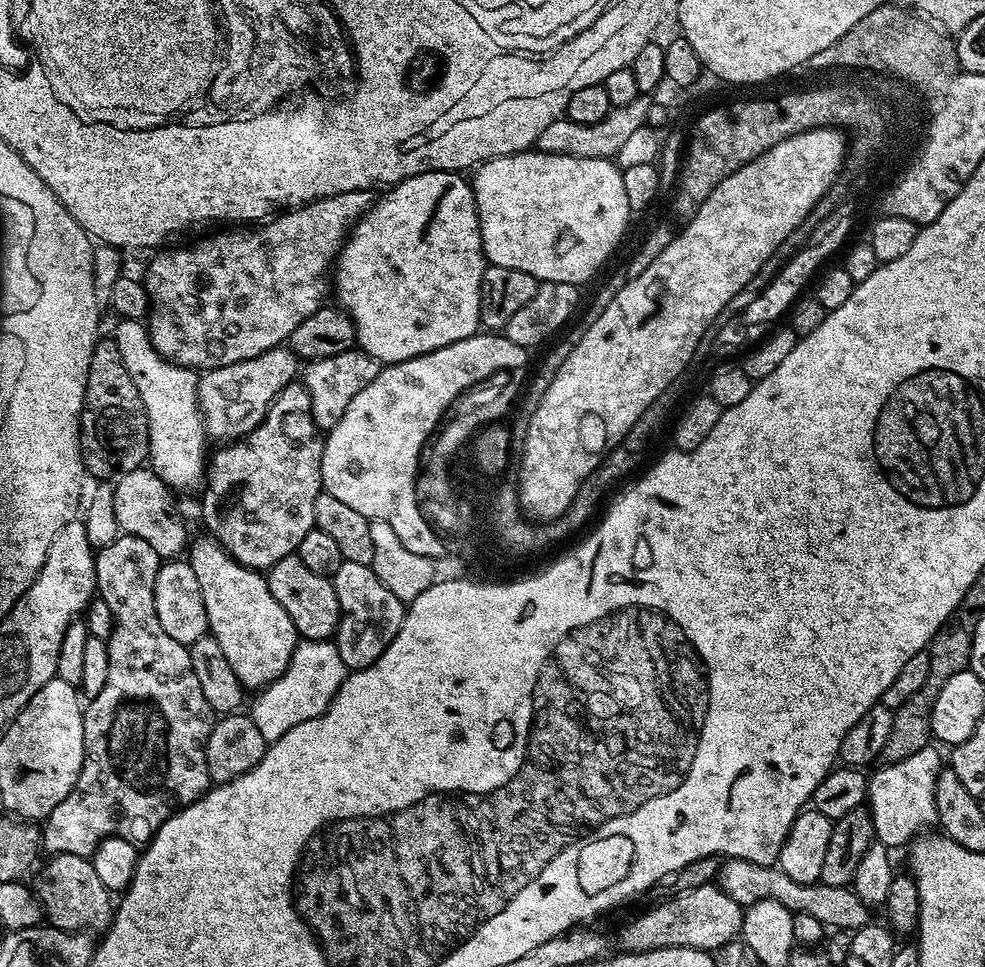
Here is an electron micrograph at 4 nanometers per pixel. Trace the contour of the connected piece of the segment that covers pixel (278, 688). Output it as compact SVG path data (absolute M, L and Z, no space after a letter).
M301 639L284 673L273 684L265 684L255 693L256 701L250 715L262 738L269 742L277 740L286 734L286 730L294 730L301 722L321 716L330 706L334 694L338 694L349 671L332 640Z

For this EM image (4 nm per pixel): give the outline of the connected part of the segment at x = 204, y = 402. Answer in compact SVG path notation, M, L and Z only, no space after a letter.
M288 346L268 349L249 361L205 371L200 376L198 396L207 435L220 440L216 442L231 442L248 436L266 418L280 391L297 376L298 357Z

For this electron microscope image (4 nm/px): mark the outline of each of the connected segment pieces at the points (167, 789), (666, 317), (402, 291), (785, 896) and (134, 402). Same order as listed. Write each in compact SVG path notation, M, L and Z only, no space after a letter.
M96 560L96 590L99 599L110 606L110 614L114 614L114 630L107 640L109 652L109 673L106 682L98 696L87 701L83 709L85 750L81 773L74 782L73 789L66 794L66 798L59 802L52 813L50 813L42 824L42 848L49 857L72 854L91 857L96 848L107 840L109 836L126 838L126 842L137 846L147 845L148 841L156 835L158 829L168 819L179 812L180 809L190 806L195 800L199 800L205 792L209 791L210 781L208 779L208 767L206 766L206 742L210 738L210 730L214 723L214 713L210 702L206 702L202 694L202 686L194 674L194 662L190 662L188 653L189 645L175 641L159 621L155 612L155 584L152 583L152 572L159 572L162 560Z
M836 126L811 128L808 132L794 134L782 142L778 142L778 146L766 150L746 166L742 166L738 170L734 170L726 178L722 178L722 182L718 182L718 186L715 186L710 196L702 202L700 209L683 225L685 228L673 235L672 241L662 250L658 258L654 258L654 262L650 262L646 266L646 270L643 270L637 276L625 279L621 290L611 299L610 306L606 306L606 310L602 314L598 314L598 318L591 323L589 330L582 335L578 344L574 346L574 350L571 350L570 354L565 356L565 361L562 366L559 366L558 372L554 374L553 381L550 382L550 386L546 389L546 394L542 394L542 400L538 402L537 409L534 410L526 426L524 449L519 456L519 505L520 510L528 520L545 522L559 518L574 502L575 495L578 494L579 486L583 480L595 470L608 453L611 453L616 448L614 447L615 444L617 446L624 444L630 428L634 426L638 418L642 417L643 412L655 402L659 395L669 391L673 387L671 384L687 368L690 368L695 354L695 347L698 346L698 342L702 341L702 336L706 334L708 329L713 327L718 314L721 313L723 308L728 308L731 305L731 298L735 295L741 295L745 291L746 282L750 282L750 278L754 278L754 274L758 274L758 270L762 270L762 262L766 262L782 246L782 242L789 238L791 232L804 222L807 216L811 214L811 211L814 210L815 204L826 194L831 184L835 182L837 173L832 170L842 168L845 151L845 133Z
M434 172L411 176L401 184L389 187L384 197L373 203L372 209L361 216L352 226L348 239L344 241L334 261L334 296L335 303L347 313L356 328L355 343L359 351L370 354L381 365L387 366L406 362L410 358L418 358L422 354L430 354L434 350L442 350L442 346L450 346L450 342L462 342L462 338L470 338L481 331L480 291L482 290L482 274L486 267L486 257L482 238L480 237L480 219L469 179L459 172Z
M728 858L721 863L720 872L714 881L717 888L729 898L734 898L741 906L749 906L763 899L773 899L786 906L793 914L805 912L810 918L818 918L825 929L853 933L856 929L870 922L870 905L862 902L852 887L826 886L822 883L799 884L794 882L779 866L767 868L754 862L746 862L742 858Z
M100 338L96 341L80 424L84 431L85 453L90 456L94 454L95 481L121 480L147 463L150 430L145 406L138 388L121 360L121 355L118 354L115 339Z

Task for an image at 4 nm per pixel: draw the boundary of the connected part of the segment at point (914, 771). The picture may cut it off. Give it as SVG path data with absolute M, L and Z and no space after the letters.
M928 745L917 753L904 758L901 762L883 765L878 772L871 773L868 783L868 808L874 822L876 840L889 848L905 846L911 843L923 830L936 824L937 810L934 806L934 788L937 786L937 776L944 766L944 761L933 745Z

